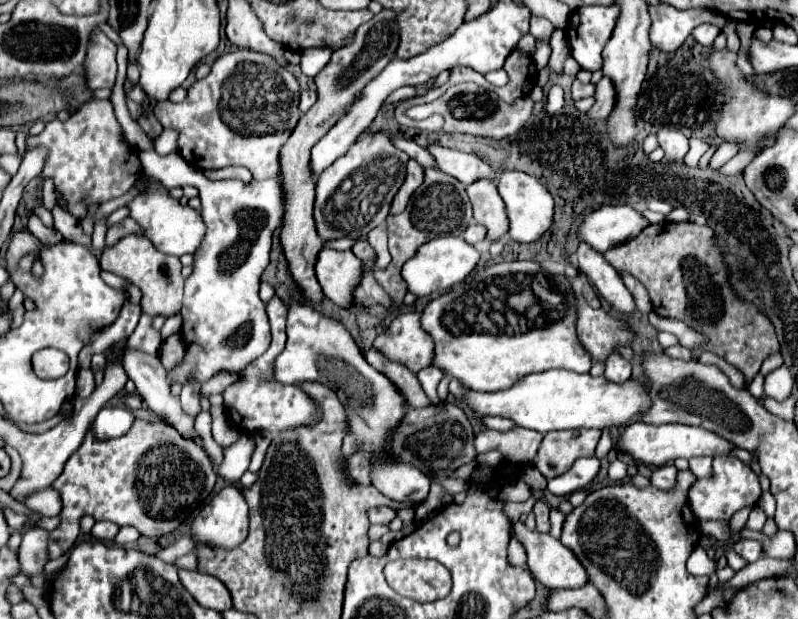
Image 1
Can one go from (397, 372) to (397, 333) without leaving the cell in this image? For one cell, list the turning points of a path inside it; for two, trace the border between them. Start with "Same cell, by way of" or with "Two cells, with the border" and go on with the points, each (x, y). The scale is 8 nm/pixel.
Two cells, with the border (373, 346), (374, 348), (380, 349), (389, 359), (401, 362), (403, 363), (403, 365), (408, 366), (408, 368), (412, 370), (414, 374), (416, 374)

